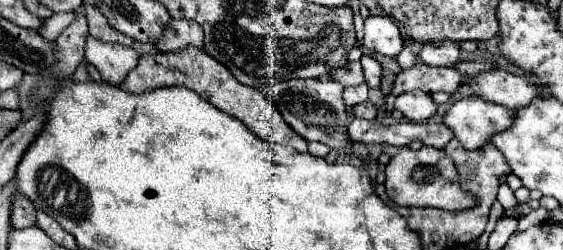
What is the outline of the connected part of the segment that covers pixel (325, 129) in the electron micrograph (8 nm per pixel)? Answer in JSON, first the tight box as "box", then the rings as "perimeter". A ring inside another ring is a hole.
{"box":[262,79,350,149],"perimeter":[[[290,79],[268,85],[262,93],[264,97],[282,113],[284,121],[306,141],[318,141],[330,149],[342,149],[350,143],[348,135],[348,111],[342,101],[344,87],[338,81],[318,81],[318,79]]]}

